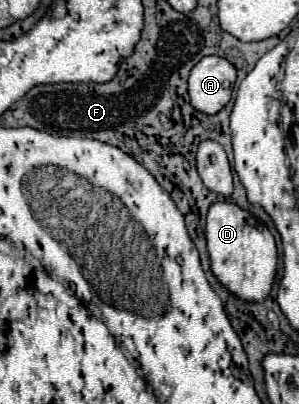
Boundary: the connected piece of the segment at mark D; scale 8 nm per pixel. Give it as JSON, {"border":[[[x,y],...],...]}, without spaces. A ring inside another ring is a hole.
{"border":[[[215,201],[207,213],[205,239],[213,275],[243,301],[265,301],[277,273],[277,245],[271,231],[233,201]]]}

